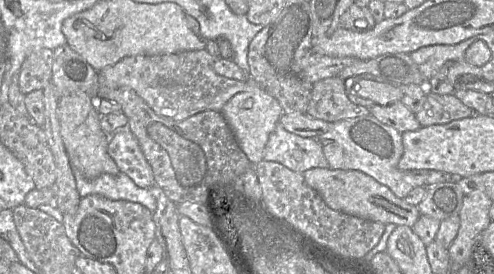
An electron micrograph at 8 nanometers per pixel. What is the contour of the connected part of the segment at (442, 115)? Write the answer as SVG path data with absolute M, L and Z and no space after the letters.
M427 93L422 109L415 114L421 126L446 124L454 120L474 116L476 113L454 95Z

